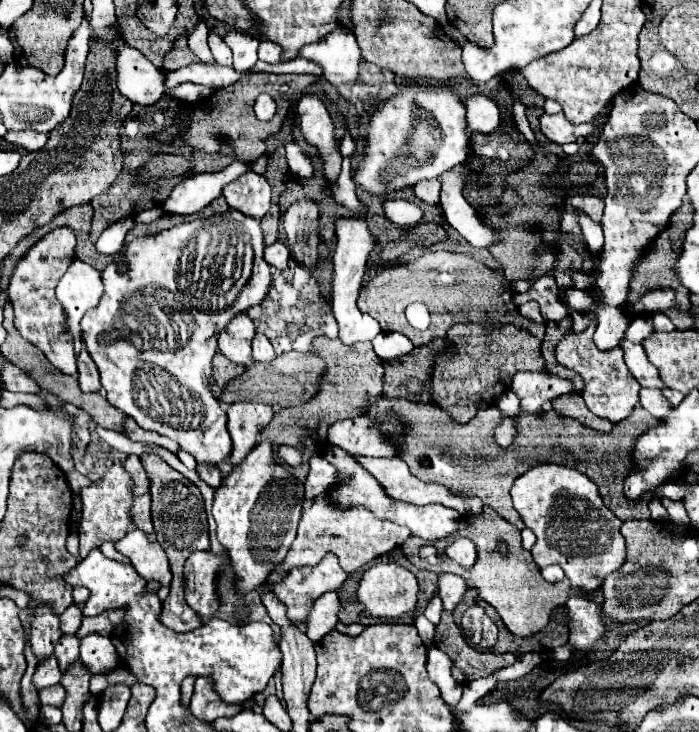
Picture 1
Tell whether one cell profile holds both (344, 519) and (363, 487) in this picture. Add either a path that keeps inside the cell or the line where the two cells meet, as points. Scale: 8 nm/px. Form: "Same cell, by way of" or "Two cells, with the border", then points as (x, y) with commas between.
Two cells, with the border (324, 494), (325, 497), (332, 498), (341, 509), (348, 509), (355, 505), (363, 506), (379, 519), (389, 520), (394, 524), (409, 528), (411, 535)

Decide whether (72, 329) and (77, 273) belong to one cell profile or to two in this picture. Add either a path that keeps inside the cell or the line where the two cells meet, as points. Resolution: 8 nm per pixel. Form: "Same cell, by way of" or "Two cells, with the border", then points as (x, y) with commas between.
Same cell, by way of (73, 326), (68, 302)

